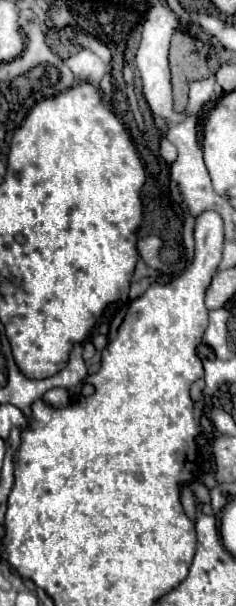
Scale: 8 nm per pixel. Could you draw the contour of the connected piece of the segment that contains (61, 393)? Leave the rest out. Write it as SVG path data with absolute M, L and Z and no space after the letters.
M50 389L44 395L44 401L54 407L66 407L70 403L70 393L66 389Z

